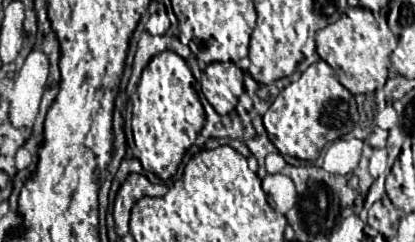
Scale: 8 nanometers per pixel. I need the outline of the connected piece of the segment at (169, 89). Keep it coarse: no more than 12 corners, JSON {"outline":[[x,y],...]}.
{"outline":[[173,51],[132,97],[139,161],[175,175],[205,123],[196,79]]}

